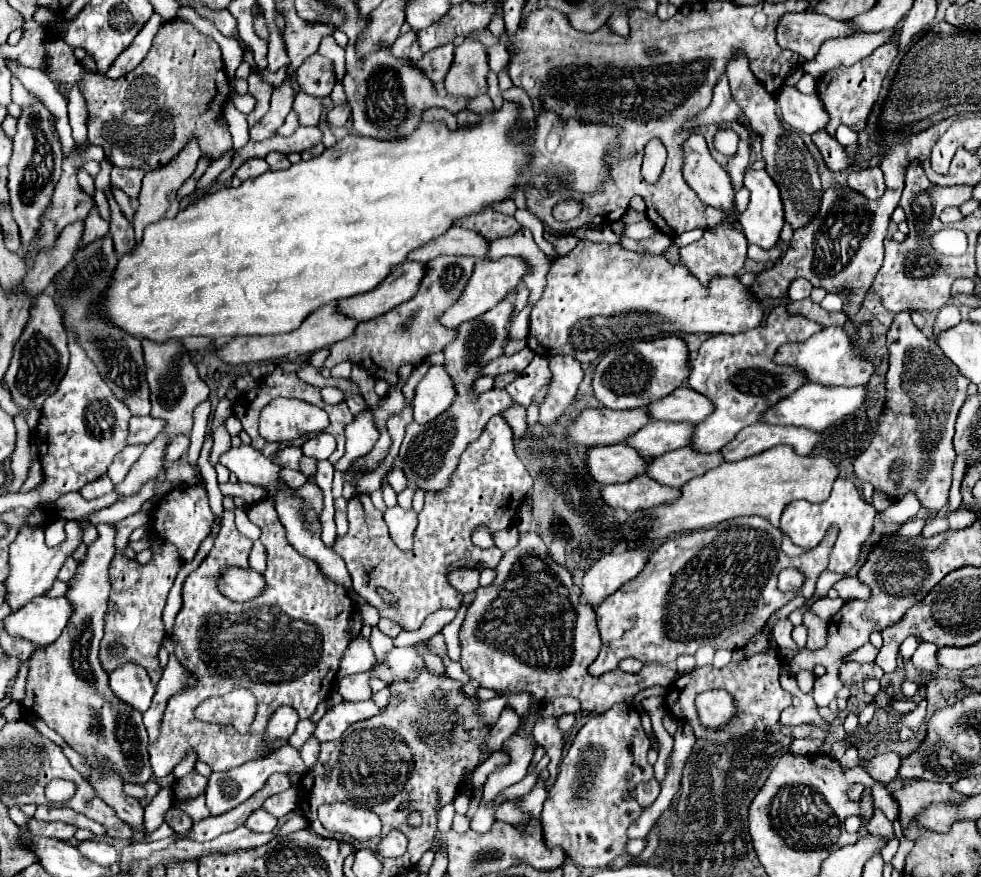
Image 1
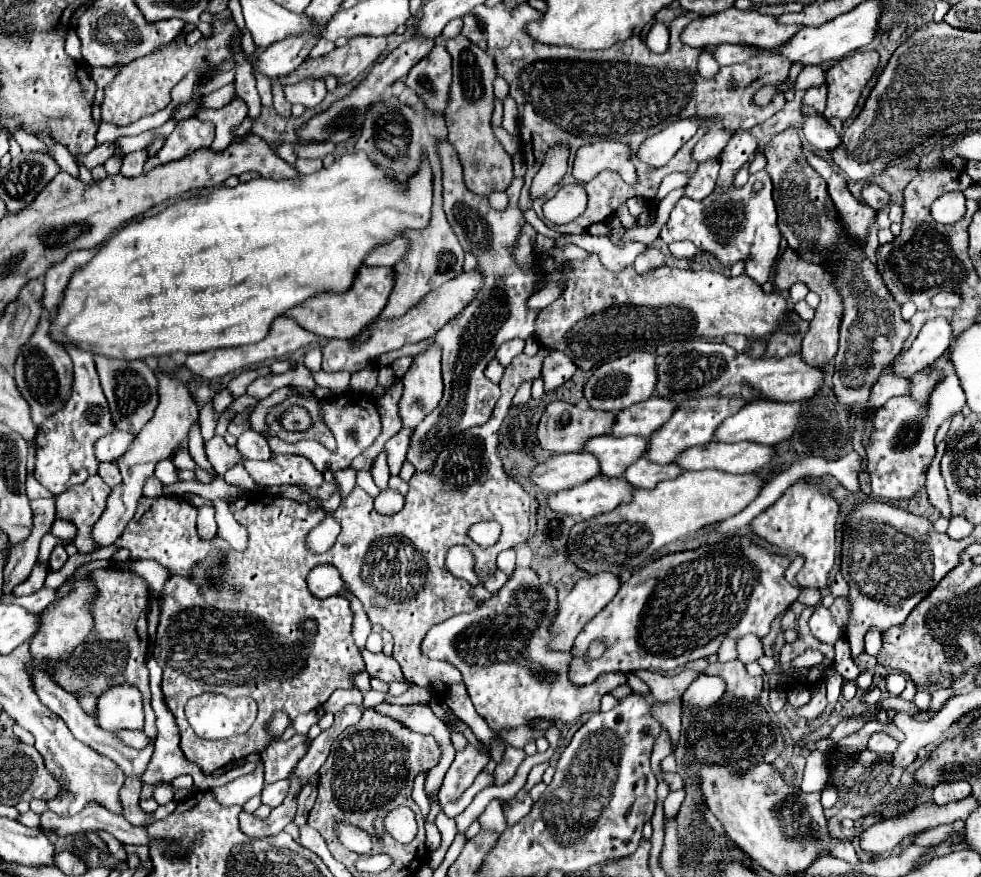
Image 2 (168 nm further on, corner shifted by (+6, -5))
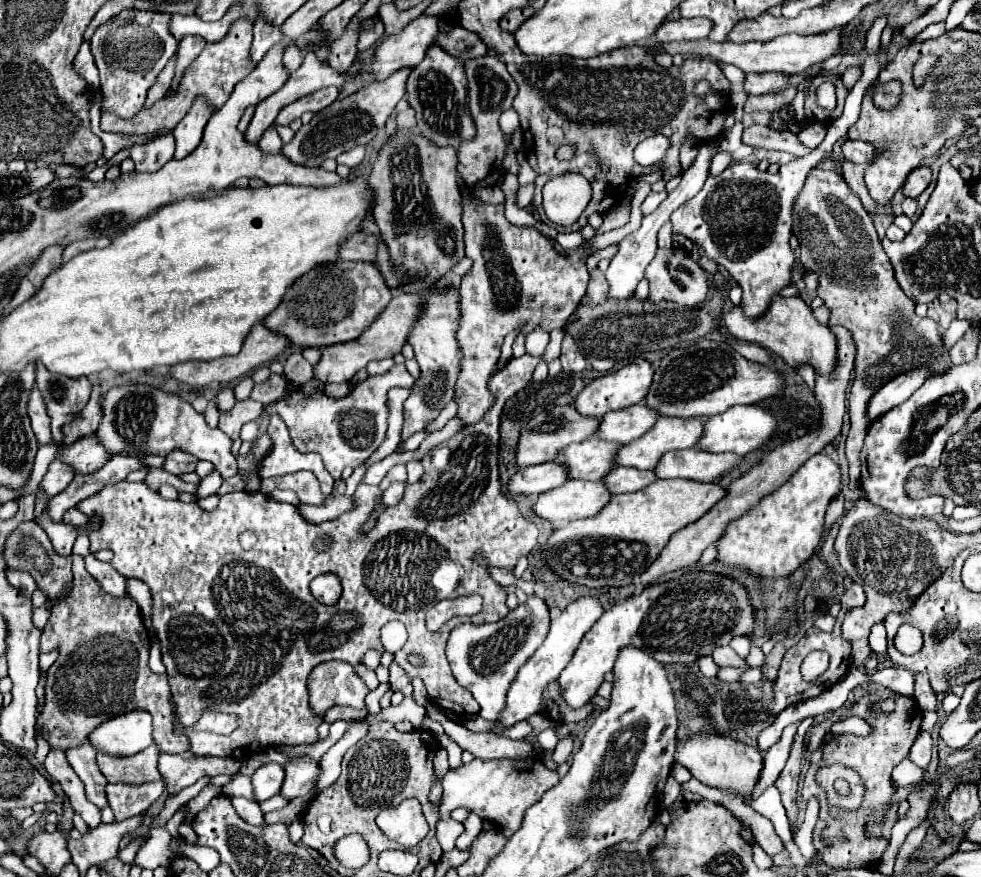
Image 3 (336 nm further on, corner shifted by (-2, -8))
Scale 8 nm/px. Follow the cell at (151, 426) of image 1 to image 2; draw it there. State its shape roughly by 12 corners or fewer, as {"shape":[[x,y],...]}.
{"shape":[[114,431],[96,443],[98,461],[122,457],[134,441],[130,431]]}

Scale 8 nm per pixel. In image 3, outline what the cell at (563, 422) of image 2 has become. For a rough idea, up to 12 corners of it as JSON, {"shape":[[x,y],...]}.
{"shape":[[554,406],[520,430],[516,464],[550,462],[554,450],[584,442],[596,418]]}

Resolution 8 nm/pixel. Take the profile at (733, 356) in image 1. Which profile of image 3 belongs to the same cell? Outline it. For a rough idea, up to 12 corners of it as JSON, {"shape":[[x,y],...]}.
{"shape":[[658,418],[622,446],[618,466],[652,470],[666,450],[694,448],[706,418]]}

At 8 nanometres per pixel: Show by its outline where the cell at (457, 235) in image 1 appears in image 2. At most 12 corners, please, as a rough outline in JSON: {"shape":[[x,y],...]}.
{"shape":[[406,237],[372,251],[366,265],[388,265],[402,261],[410,249]]}

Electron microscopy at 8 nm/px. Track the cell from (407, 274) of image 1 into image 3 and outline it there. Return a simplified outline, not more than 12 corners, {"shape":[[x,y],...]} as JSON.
{"shape":[[374,264],[314,266],[262,324],[298,348],[358,338],[392,292]]}

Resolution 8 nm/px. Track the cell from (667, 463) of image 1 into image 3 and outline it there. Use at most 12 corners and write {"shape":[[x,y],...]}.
{"shape":[[614,466],[604,478],[610,494],[642,490],[650,470]]}

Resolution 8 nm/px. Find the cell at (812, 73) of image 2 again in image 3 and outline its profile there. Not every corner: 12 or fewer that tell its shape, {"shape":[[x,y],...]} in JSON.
{"shape":[[796,88],[750,96],[746,110],[778,112],[792,102]]}

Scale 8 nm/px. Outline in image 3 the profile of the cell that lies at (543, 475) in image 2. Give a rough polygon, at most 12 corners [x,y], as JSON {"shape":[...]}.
{"shape":[[544,462],[512,474],[508,492],[538,496],[566,482]]}

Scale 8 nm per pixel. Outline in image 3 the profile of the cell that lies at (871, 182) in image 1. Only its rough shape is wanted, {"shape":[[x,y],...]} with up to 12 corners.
{"shape":[[920,166],[910,172],[904,196],[918,198],[932,180],[932,168]]}

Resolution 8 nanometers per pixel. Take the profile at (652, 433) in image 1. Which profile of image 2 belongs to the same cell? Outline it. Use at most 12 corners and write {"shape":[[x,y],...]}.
{"shape":[[638,435],[590,439],[584,451],[598,457],[602,473],[622,473],[648,451]]}

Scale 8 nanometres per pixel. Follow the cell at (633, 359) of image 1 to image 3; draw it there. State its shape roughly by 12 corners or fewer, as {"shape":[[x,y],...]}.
{"shape":[[646,360],[594,378],[574,400],[582,416],[638,404],[652,382]]}

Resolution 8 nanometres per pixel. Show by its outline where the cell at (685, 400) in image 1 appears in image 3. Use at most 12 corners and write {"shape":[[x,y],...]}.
{"shape":[[646,404],[606,414],[596,436],[626,444],[646,434],[658,414]]}

